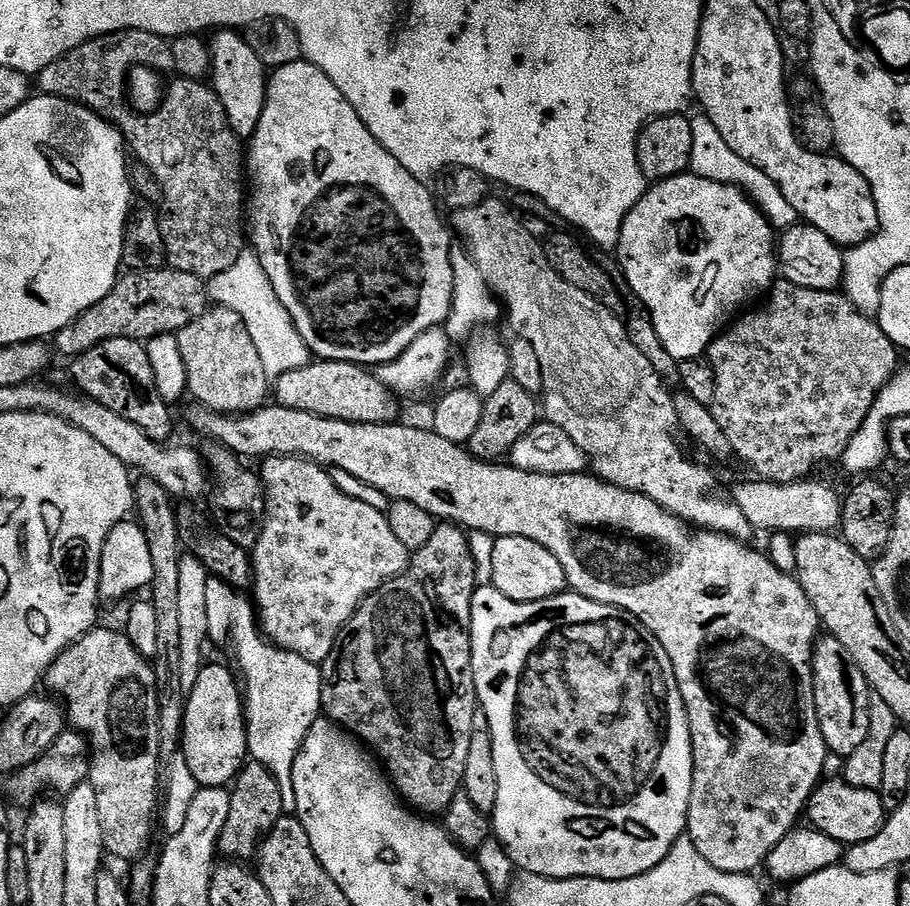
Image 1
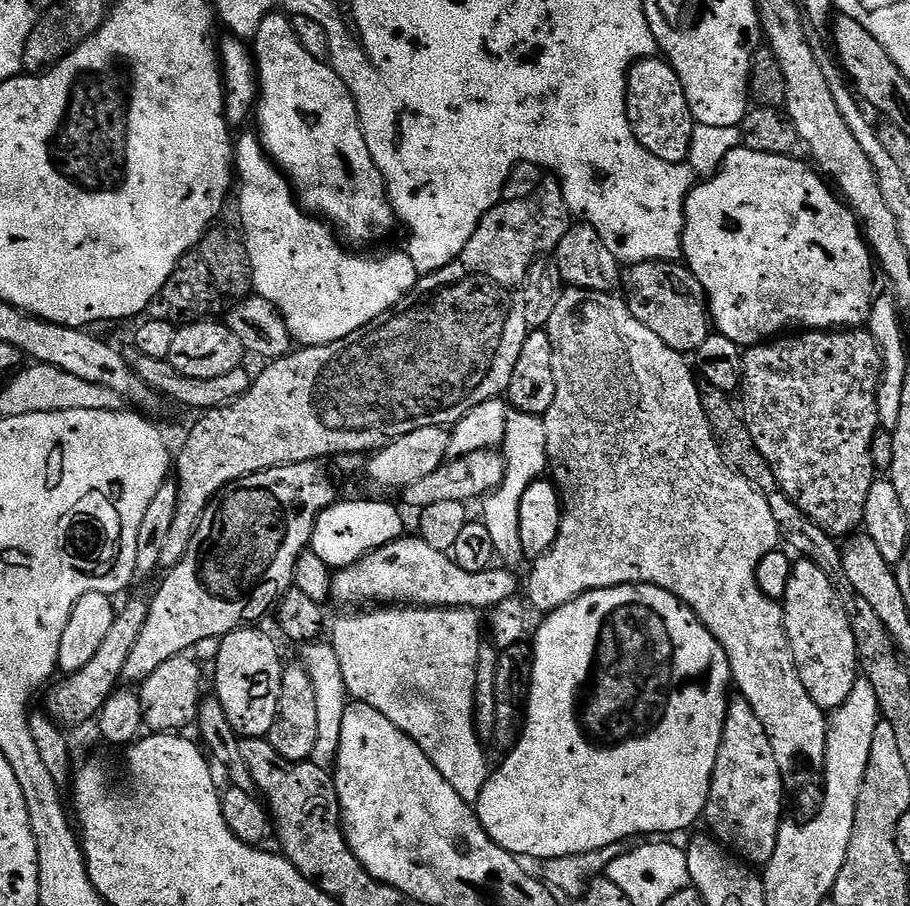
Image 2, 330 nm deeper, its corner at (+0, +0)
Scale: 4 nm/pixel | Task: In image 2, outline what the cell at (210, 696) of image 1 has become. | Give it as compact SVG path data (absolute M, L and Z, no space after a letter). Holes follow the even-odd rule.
M245 626L219 641L220 649L216 652L216 692L215 699L222 702L222 710L226 710L226 718L236 735L241 738L267 737L270 726L276 721L278 698L280 697L280 683L284 677L285 665L280 664L280 652L276 644L264 632L259 632L259 627Z

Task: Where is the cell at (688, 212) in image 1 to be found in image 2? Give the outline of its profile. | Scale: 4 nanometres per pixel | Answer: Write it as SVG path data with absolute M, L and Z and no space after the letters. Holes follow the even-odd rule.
M743 146L730 149L723 164L715 171L715 175L697 183L684 202L683 263L688 271L694 274L694 278L698 278L702 290L708 296L708 311L715 331L719 335L730 338L730 342L741 346L759 344L785 330L856 330L867 325L872 315L874 257L868 250L860 225L847 204L826 183L825 177L815 167L807 163L804 165L802 161L796 159L795 155L758 154Z

